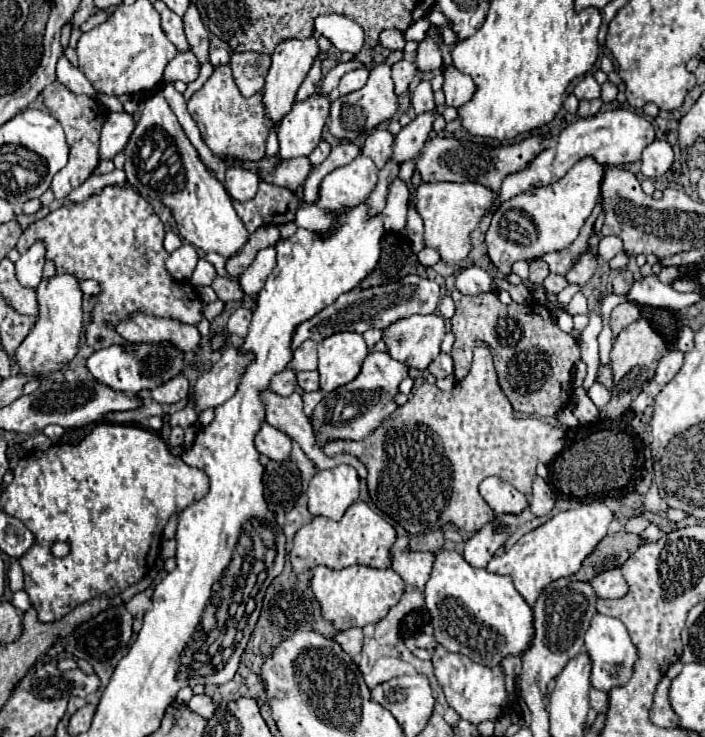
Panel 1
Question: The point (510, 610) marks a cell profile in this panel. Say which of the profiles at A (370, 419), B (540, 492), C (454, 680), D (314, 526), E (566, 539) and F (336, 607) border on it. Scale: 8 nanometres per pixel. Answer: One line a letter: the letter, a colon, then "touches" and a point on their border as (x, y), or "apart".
A: apart
B: apart
C: touches (467, 656)
D: touches (389, 552)
E: touches (513, 585)
F: touches (399, 575)

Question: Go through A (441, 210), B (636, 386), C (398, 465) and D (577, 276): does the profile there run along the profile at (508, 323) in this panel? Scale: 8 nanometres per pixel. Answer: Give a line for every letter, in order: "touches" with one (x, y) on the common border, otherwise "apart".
A: apart
B: apart
C: touches (495, 371)
D: apart

